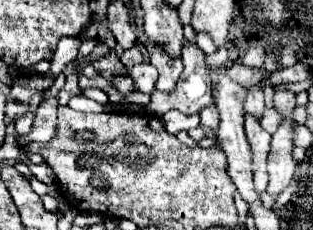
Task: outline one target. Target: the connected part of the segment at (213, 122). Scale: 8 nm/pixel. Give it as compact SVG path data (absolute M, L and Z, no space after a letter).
M215 105L203 107L203 111L199 111L199 117L201 117L201 125L203 127L209 127L209 129L217 129L219 127L219 113L217 113Z

